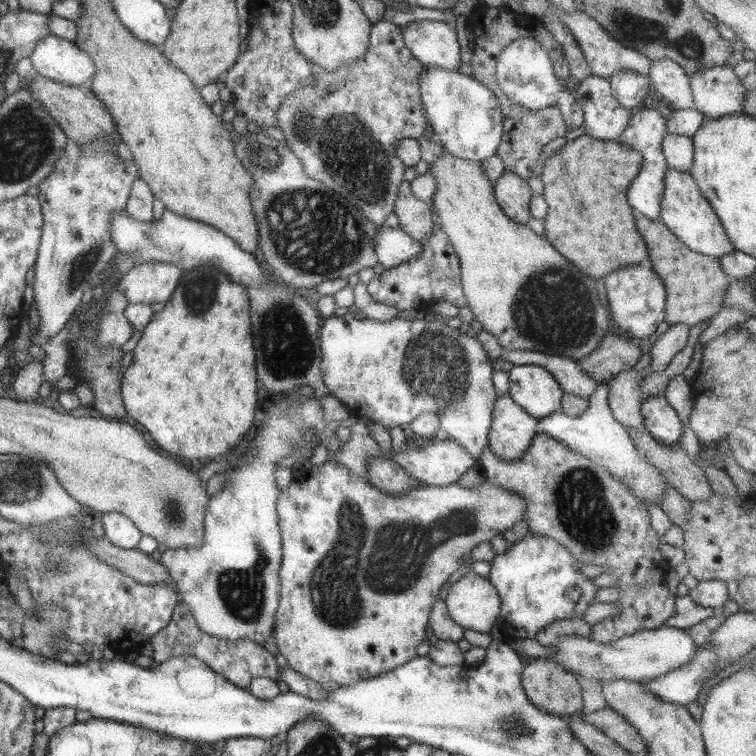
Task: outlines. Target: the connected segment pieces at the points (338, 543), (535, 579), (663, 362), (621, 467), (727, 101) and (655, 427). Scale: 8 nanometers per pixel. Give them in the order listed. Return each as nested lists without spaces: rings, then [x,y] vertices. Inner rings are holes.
[[[324,461],[319,466],[307,468],[297,480],[291,480],[287,489],[280,490],[275,505],[277,522],[281,539],[281,564],[277,570],[279,577],[279,606],[275,612],[272,642],[277,647],[278,654],[287,660],[289,669],[317,682],[326,692],[338,687],[349,686],[359,680],[371,679],[378,674],[392,670],[416,658],[415,649],[426,639],[428,614],[441,585],[451,572],[465,562],[471,548],[479,542],[487,542],[499,532],[511,528],[521,514],[525,512],[525,499],[521,499],[515,491],[495,486],[487,480],[477,487],[465,488],[456,483],[443,486],[440,484],[423,484],[415,490],[407,490],[405,494],[383,494],[371,486],[367,480],[357,478],[347,466]]]
[[[527,532],[509,549],[494,555],[492,560],[486,578],[501,601],[495,623],[497,634],[507,632],[515,638],[531,639],[553,622],[573,618],[583,620],[587,606],[594,603],[598,587],[579,573],[581,564],[577,563],[577,559],[549,537]],[[568,586],[579,588],[580,595],[576,602],[570,602],[564,596]]]
[[[684,324],[669,325],[669,328],[653,342],[649,349],[651,362],[647,371],[661,372],[671,362],[674,354],[677,354],[688,341],[690,329]]]
[[[598,383],[593,390],[592,398],[587,401],[585,412],[579,416],[567,416],[557,410],[543,419],[539,419],[537,432],[545,433],[545,435],[555,439],[557,443],[561,443],[561,446],[576,451],[584,458],[588,458],[591,462],[609,470],[609,474],[613,474],[613,478],[623,482],[637,500],[642,503],[651,502],[651,504],[659,506],[659,498],[663,496],[663,490],[669,484],[665,481],[665,477],[653,468],[653,465],[639,456],[631,439],[627,436],[625,427],[618,424],[611,416],[609,405],[607,405],[605,384]]]
[[[715,66],[689,74],[693,108],[706,118],[741,113],[746,88],[739,83],[732,66]]]
[[[664,394],[645,398],[640,402],[642,428],[662,444],[679,444],[682,422],[675,410],[669,406]]]

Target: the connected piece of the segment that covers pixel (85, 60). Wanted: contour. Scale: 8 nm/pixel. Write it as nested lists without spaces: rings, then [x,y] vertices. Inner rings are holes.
[[[49,34],[37,42],[29,58],[33,72],[39,76],[63,86],[90,86],[93,62],[72,42]]]

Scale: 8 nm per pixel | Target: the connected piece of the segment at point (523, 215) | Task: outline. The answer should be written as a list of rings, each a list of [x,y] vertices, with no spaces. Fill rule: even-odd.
[[[505,171],[492,183],[496,204],[512,222],[526,224],[531,191],[527,182],[513,172]]]

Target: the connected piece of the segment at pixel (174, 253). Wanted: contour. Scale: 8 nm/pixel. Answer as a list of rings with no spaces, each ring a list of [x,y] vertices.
[[[167,208],[159,220],[145,223],[130,218],[125,211],[121,214],[112,214],[109,232],[111,232],[111,242],[115,244],[115,250],[127,252],[129,256],[133,256],[135,264],[157,260],[174,264],[183,270],[197,268],[201,264],[211,264],[211,266],[217,266],[229,281],[245,288],[249,286],[260,288],[262,284],[267,284],[267,280],[273,279],[261,274],[259,262],[255,260],[255,253],[241,250],[236,242],[219,230],[215,230],[213,226],[183,218]]]

